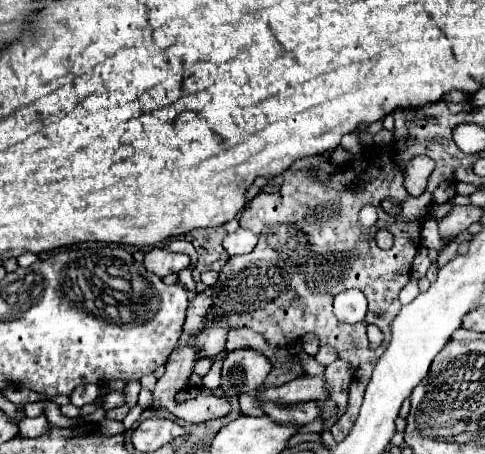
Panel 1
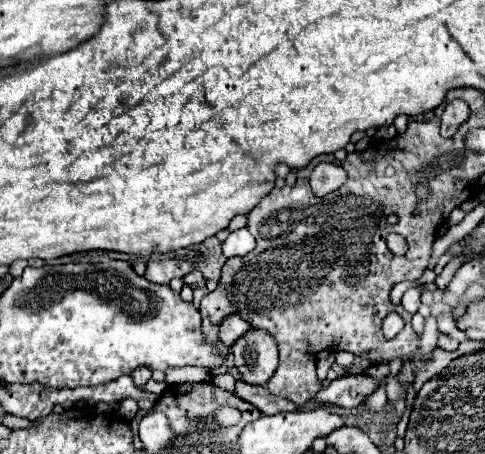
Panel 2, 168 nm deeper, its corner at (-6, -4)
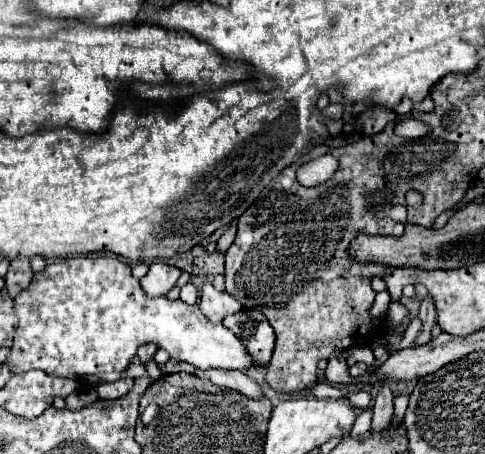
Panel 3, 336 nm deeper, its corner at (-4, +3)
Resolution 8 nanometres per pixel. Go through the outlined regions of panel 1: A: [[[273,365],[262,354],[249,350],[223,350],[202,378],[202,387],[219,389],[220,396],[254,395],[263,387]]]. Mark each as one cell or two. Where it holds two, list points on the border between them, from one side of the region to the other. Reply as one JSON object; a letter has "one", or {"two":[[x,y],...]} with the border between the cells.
{"A":{"two":[[229,352],[222,361],[220,368],[221,380],[219,388]]}}

